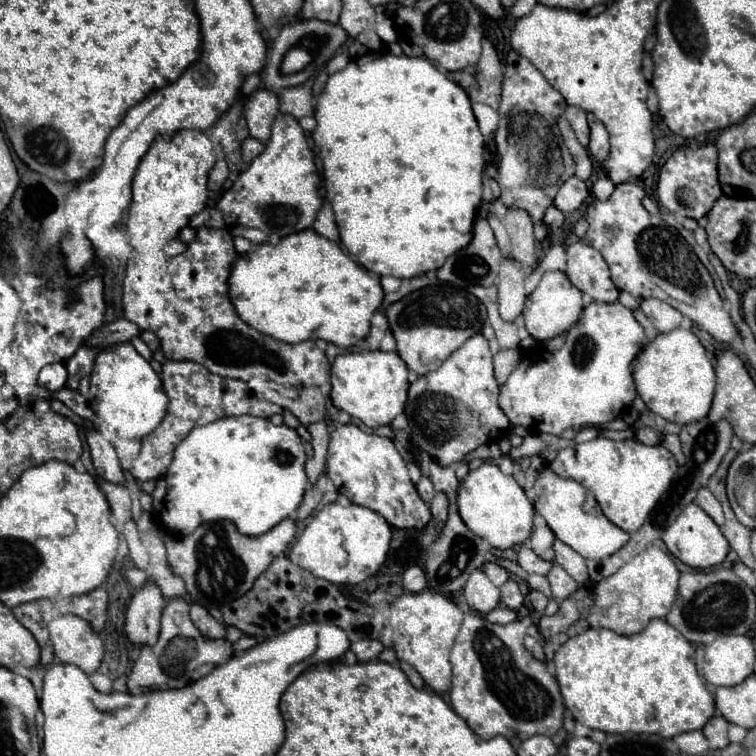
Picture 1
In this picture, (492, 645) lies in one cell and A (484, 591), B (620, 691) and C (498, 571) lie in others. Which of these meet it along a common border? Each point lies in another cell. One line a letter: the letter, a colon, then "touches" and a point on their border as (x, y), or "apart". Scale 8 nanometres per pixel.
A: touches (475, 611)
B: touches (558, 686)
C: apart

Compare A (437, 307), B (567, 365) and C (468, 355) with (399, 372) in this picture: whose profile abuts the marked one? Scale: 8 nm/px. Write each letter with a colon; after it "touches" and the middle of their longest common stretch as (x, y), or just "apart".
A: touches (402, 360)
B: apart
C: touches (406, 397)

